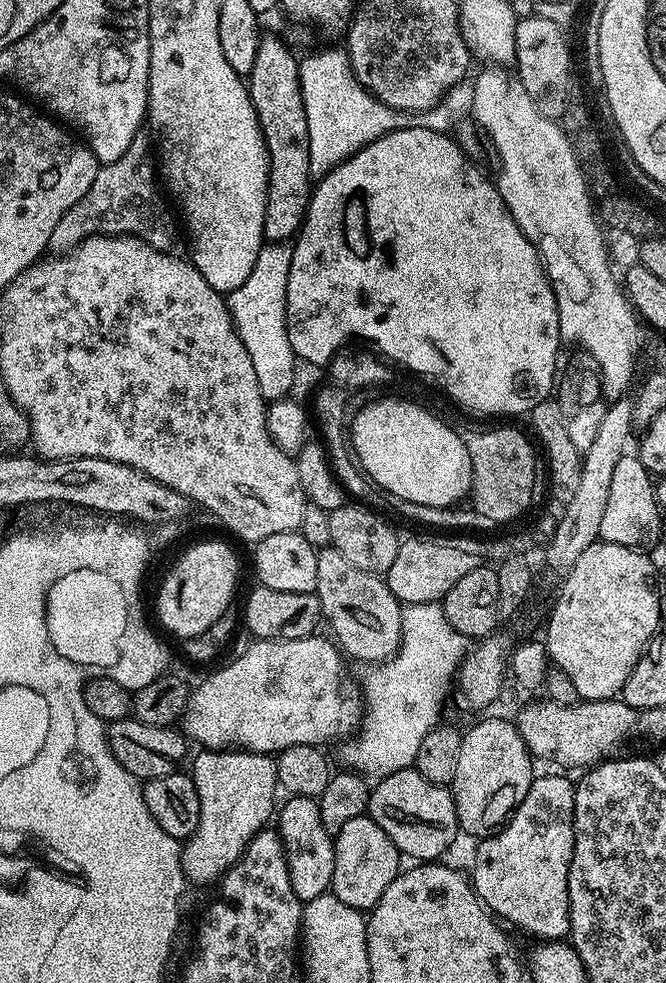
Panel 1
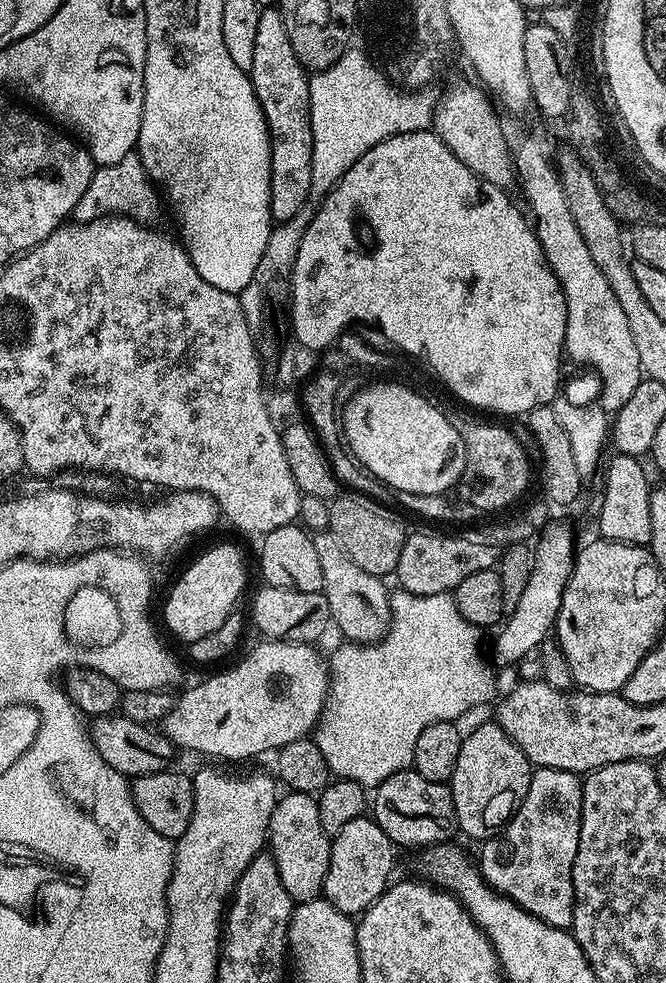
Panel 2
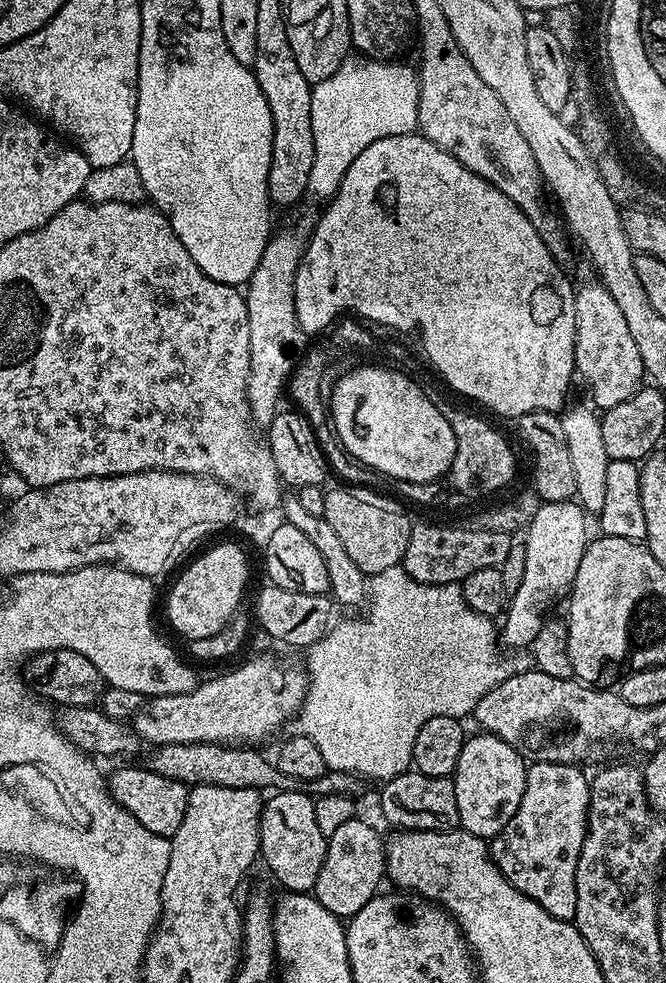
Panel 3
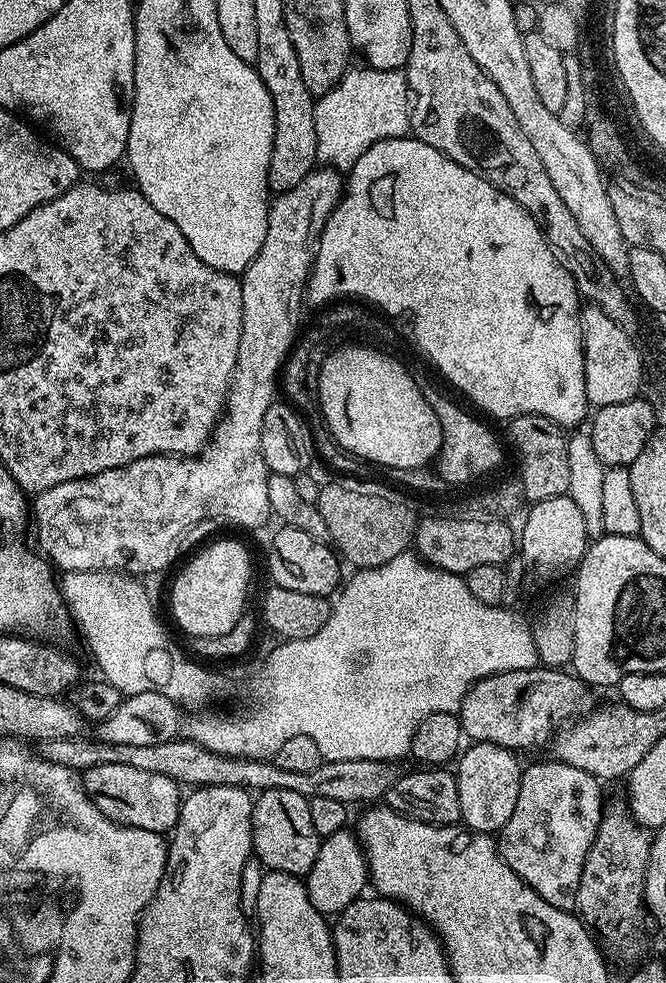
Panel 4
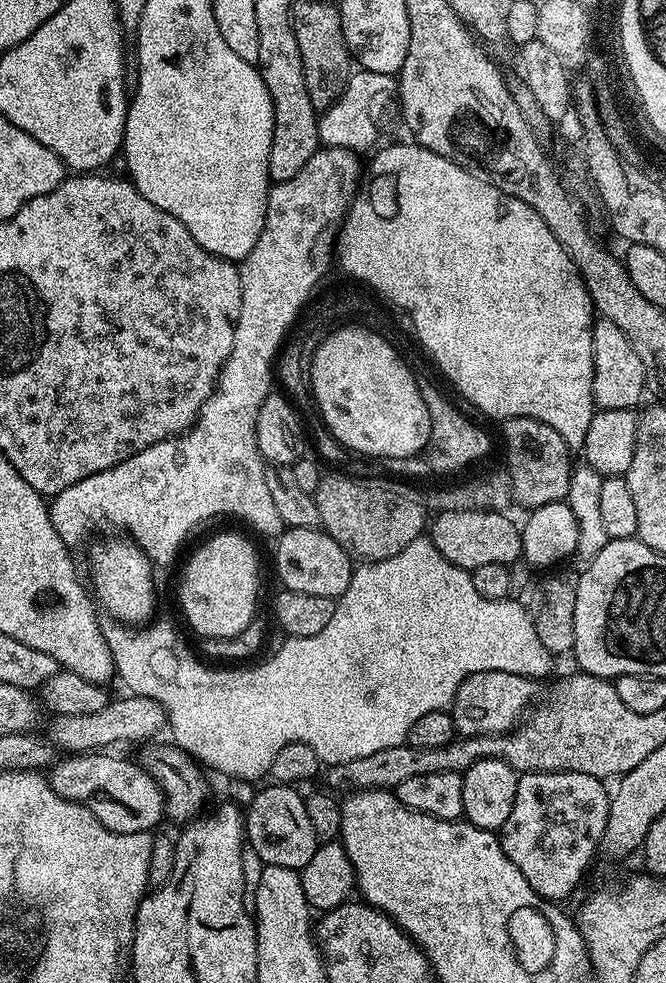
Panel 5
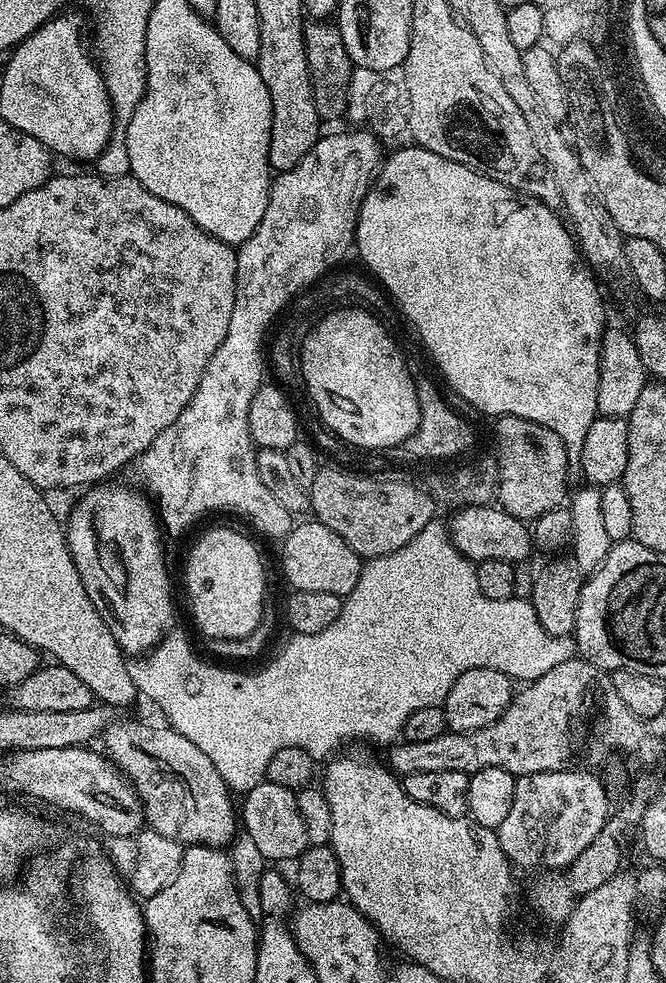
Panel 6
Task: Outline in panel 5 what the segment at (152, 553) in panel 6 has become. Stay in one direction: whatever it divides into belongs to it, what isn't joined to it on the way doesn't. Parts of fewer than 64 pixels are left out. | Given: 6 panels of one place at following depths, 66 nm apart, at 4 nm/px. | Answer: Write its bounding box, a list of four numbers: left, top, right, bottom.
[91,538,156,626]

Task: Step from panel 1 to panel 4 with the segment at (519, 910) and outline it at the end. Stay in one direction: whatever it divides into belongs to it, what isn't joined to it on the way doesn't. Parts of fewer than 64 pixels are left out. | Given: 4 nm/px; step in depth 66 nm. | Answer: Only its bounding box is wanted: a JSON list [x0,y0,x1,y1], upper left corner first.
[498,758,606,912]

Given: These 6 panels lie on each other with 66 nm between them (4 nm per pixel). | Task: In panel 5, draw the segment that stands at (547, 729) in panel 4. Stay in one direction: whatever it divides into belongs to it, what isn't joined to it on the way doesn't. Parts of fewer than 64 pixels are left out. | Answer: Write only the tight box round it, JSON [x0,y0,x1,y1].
[450,670,537,736]

